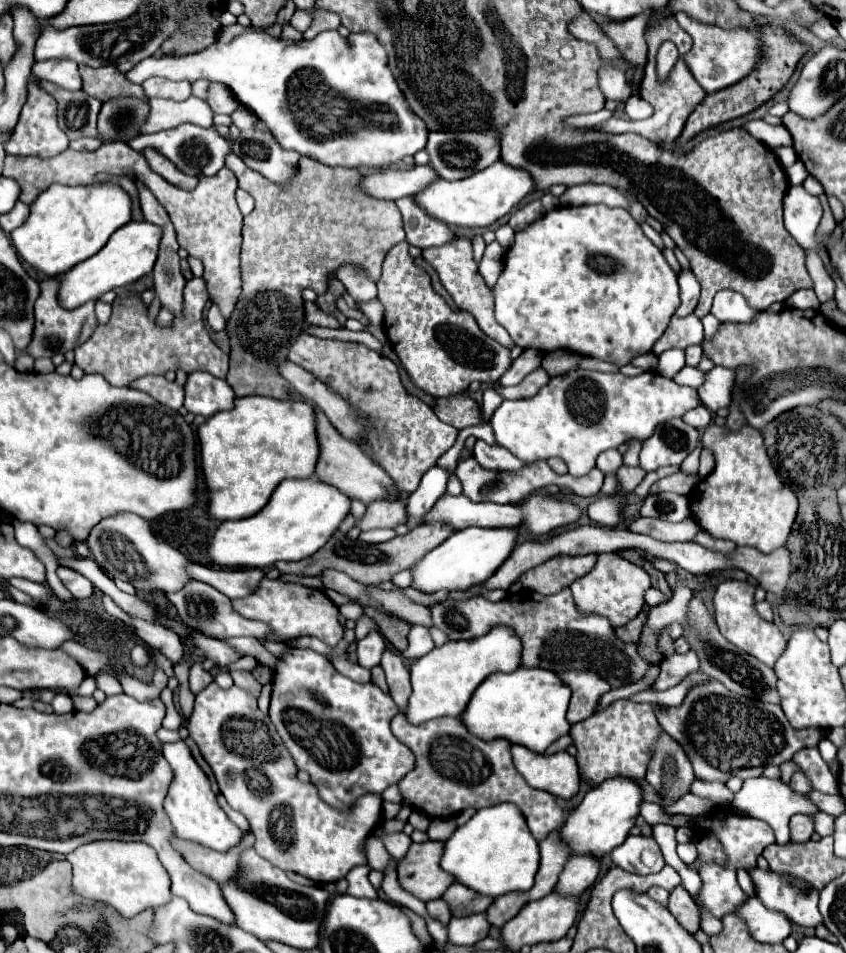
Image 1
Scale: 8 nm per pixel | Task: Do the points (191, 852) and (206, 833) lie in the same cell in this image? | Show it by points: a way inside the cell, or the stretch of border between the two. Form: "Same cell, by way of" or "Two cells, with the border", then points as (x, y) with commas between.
Two cells, with the border (175, 835), (197, 842), (202, 846), (206, 846), (206, 848), (211, 848), (218, 852), (228, 851), (231, 847), (237, 846), (241, 842), (243, 835)

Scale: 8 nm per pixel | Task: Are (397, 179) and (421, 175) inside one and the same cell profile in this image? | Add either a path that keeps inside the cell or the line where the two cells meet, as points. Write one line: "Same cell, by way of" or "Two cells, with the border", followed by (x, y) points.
Same cell, by way of (409, 182)

